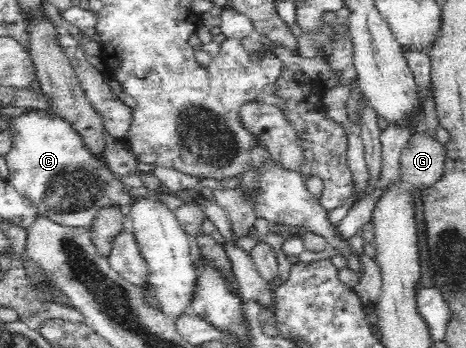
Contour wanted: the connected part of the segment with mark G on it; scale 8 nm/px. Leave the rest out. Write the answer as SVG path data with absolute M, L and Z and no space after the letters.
M418 132L403 147L399 157L400 177L420 190L441 178L445 149L439 140L426 132Z

